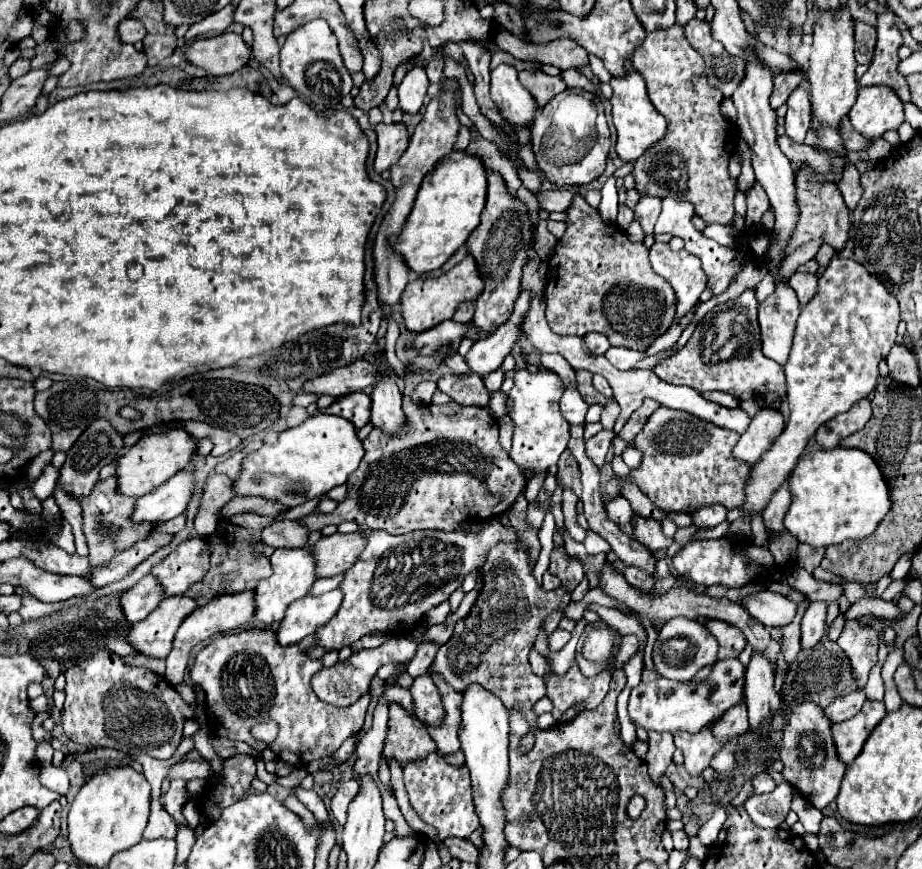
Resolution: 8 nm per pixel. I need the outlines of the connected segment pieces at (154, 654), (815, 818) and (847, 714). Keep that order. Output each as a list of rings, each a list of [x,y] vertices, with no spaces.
[[[183,596],[163,598],[145,620],[133,624],[127,632],[127,642],[143,656],[165,660],[171,652],[171,642],[181,620],[193,612],[195,606],[193,600],[185,600]]]
[[[803,796],[793,798],[791,810],[799,816],[799,822],[803,824],[803,828],[805,828],[807,834],[813,834],[813,836],[819,834],[819,830],[821,830],[821,820],[823,820],[821,810],[817,810],[815,806],[811,806]]]
[[[851,692],[851,694],[845,694],[845,696],[839,696],[837,700],[833,700],[825,710],[825,718],[829,718],[831,724],[839,724],[839,722],[845,722],[849,720],[851,716],[855,716],[863,702],[865,702],[865,692]]]

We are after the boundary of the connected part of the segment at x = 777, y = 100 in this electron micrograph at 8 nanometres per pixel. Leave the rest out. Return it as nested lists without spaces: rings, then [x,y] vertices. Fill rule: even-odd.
[[[797,70],[797,72],[781,72],[779,76],[775,76],[775,88],[771,94],[771,108],[777,110],[781,104],[785,104],[785,100],[789,98],[789,92],[793,92],[801,82],[805,82],[805,72]]]

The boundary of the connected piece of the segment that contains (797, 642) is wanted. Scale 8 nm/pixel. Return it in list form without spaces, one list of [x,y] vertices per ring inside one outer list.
[[[809,600],[801,602],[795,620],[783,628],[783,644],[781,644],[781,646],[783,646],[783,656],[785,656],[785,660],[787,660],[789,664],[797,658],[797,652],[801,650],[801,636],[799,636],[801,630],[799,630],[799,622],[801,622],[803,612],[806,611],[809,604]]]

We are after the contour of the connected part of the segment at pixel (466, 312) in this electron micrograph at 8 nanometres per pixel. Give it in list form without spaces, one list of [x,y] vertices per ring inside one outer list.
[[[463,302],[463,304],[457,308],[453,320],[455,320],[455,322],[469,322],[471,316],[473,316],[473,302]]]

